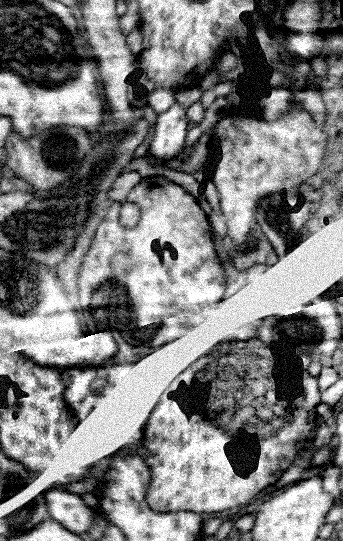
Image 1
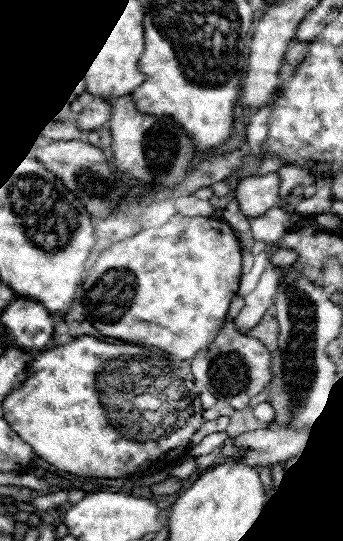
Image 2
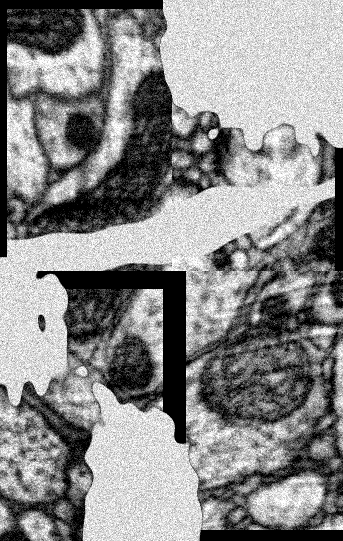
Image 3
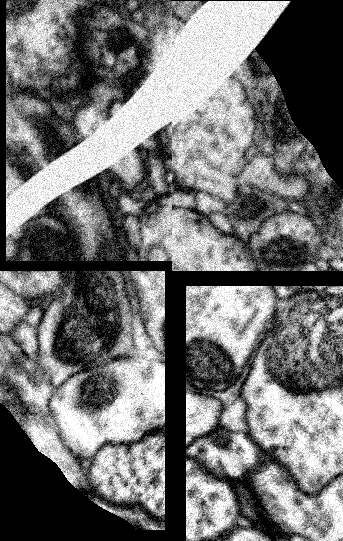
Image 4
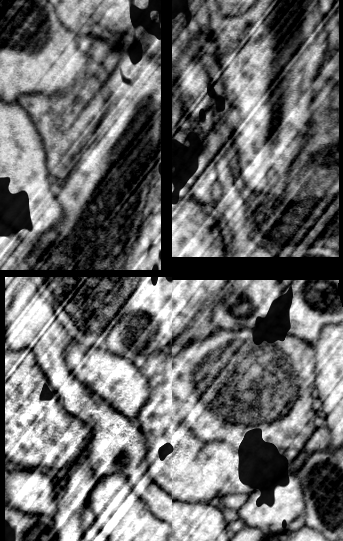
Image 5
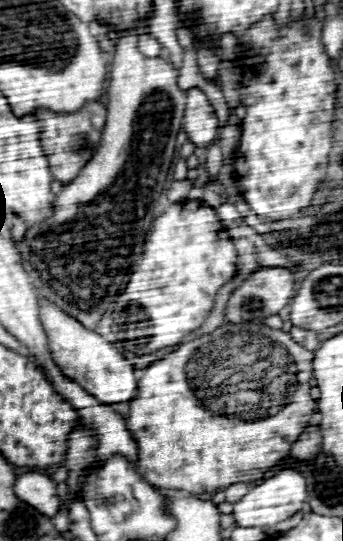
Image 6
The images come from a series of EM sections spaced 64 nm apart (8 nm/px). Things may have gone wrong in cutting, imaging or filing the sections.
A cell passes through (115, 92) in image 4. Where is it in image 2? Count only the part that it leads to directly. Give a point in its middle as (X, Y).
(255, 196)

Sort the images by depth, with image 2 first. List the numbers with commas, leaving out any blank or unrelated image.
2, 1, 4, 3, 6, 5

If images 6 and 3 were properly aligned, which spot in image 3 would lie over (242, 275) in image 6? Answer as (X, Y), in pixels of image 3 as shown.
(260, 279)

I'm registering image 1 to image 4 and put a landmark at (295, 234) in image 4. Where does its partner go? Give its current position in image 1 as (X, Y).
(315, 319)

